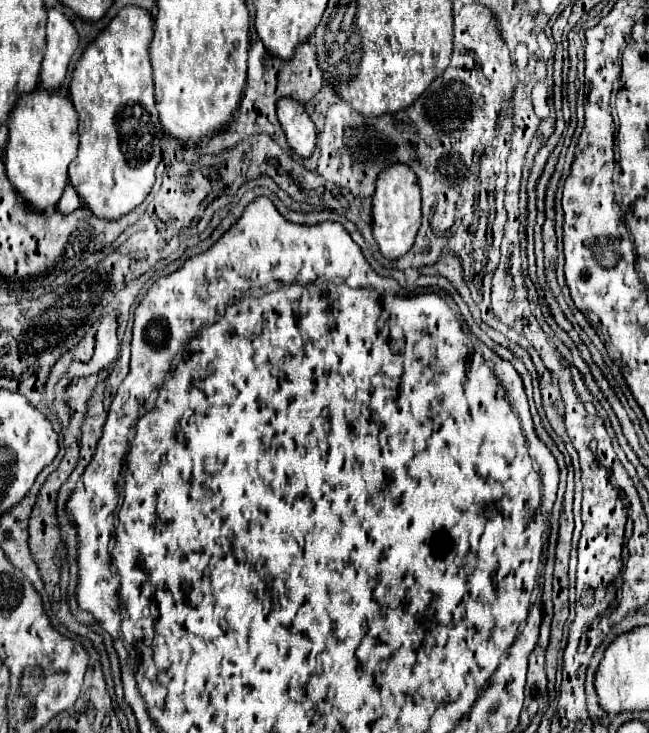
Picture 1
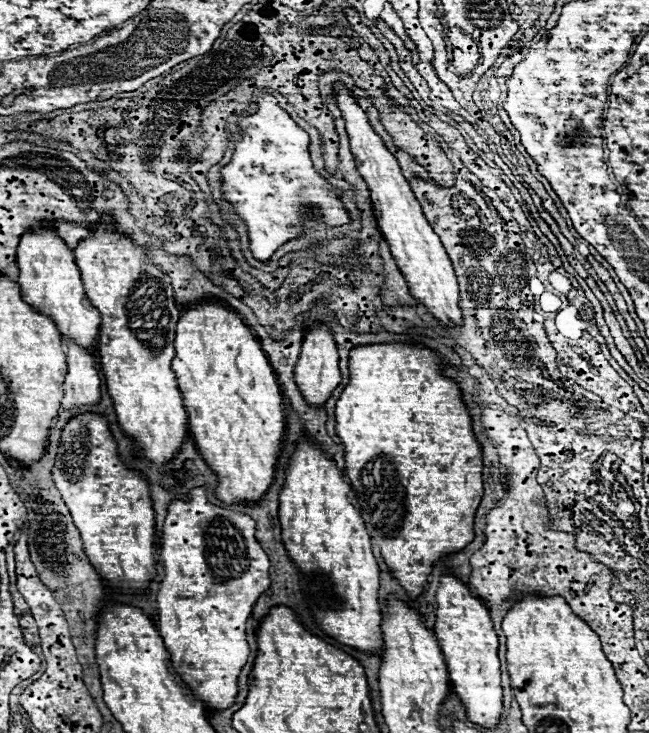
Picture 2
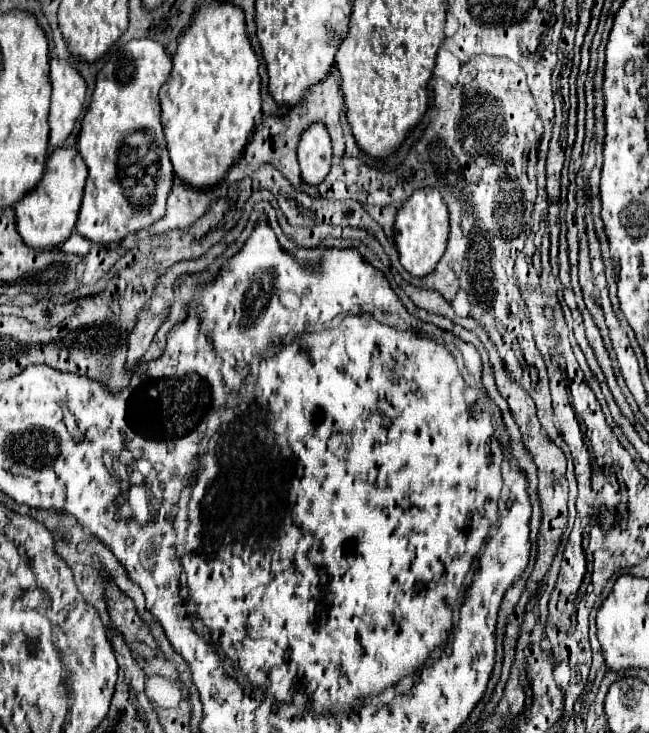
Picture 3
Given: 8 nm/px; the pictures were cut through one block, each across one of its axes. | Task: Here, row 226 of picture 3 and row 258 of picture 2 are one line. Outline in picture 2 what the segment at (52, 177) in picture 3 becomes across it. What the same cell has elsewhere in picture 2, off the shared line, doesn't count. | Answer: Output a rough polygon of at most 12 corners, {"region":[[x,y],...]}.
{"region":[[56,228],[18,244],[24,302],[94,352],[100,312]]}

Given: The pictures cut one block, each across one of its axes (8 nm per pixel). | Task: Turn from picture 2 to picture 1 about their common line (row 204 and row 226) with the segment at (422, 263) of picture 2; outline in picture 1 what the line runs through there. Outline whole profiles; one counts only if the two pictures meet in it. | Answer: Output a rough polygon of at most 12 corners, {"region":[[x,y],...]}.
{"region":[[396,164],[378,176],[374,238],[384,258],[412,248],[422,222],[416,174]]}

